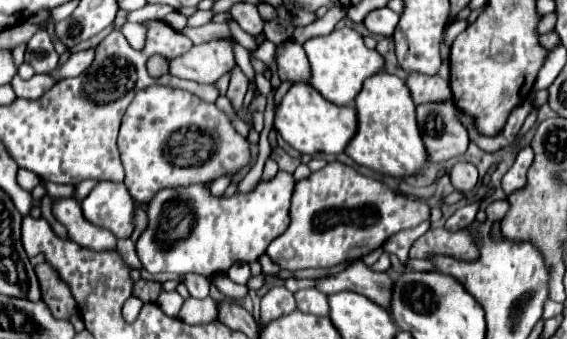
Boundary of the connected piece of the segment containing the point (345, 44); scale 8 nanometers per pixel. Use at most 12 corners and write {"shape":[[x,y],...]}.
{"shape":[[352,27],[312,37],[310,85],[352,105],[364,79],[384,69]]}

